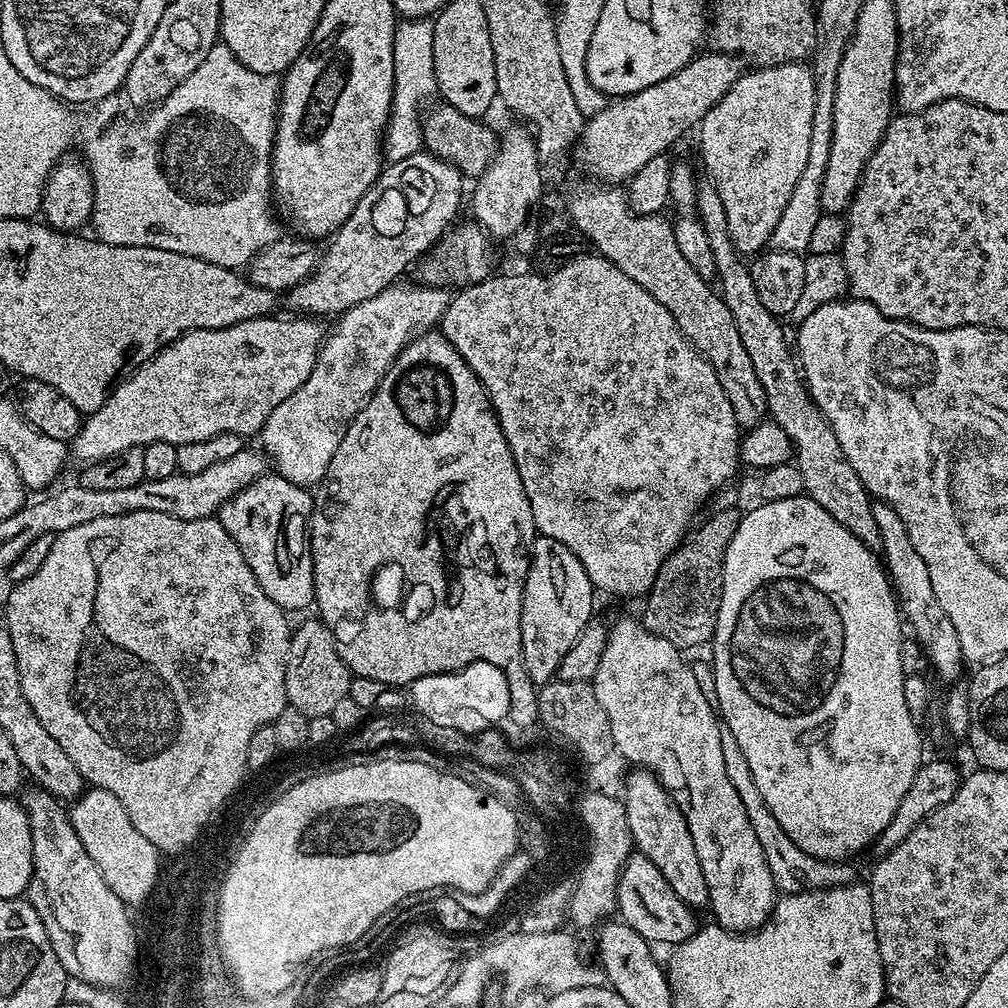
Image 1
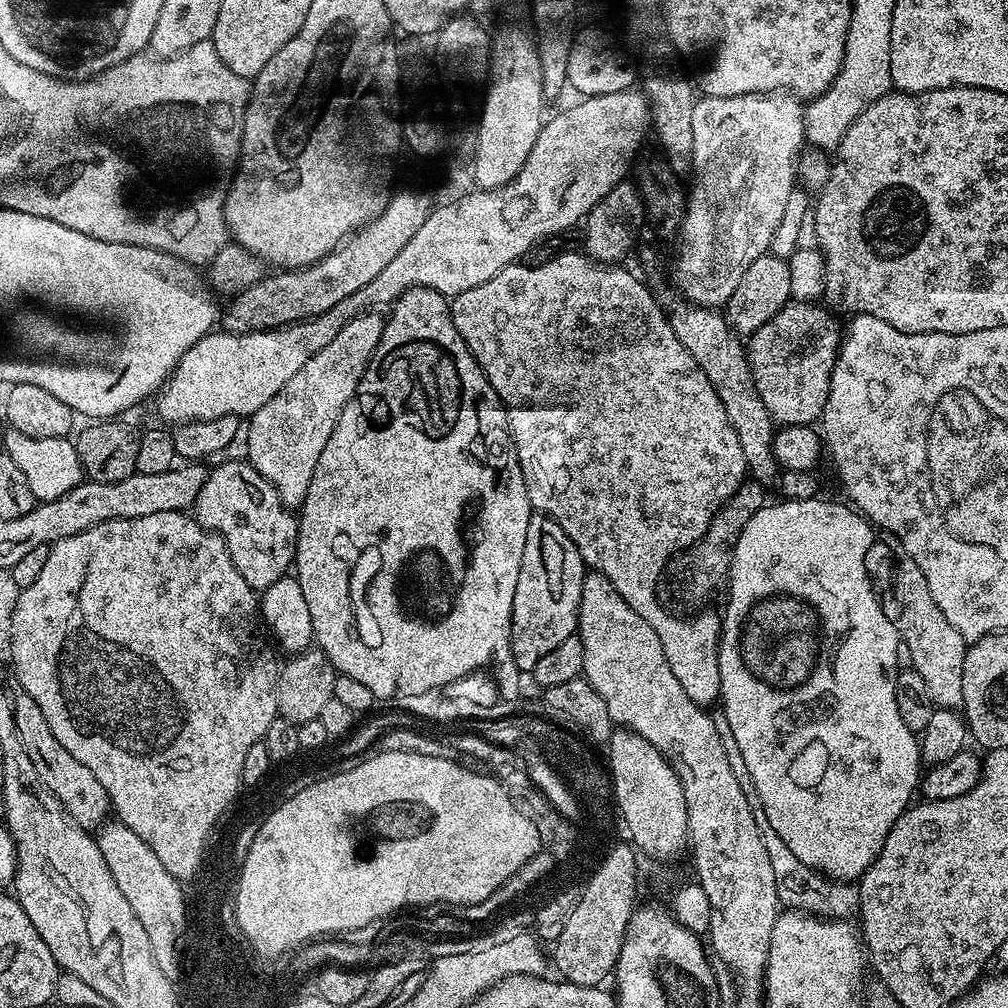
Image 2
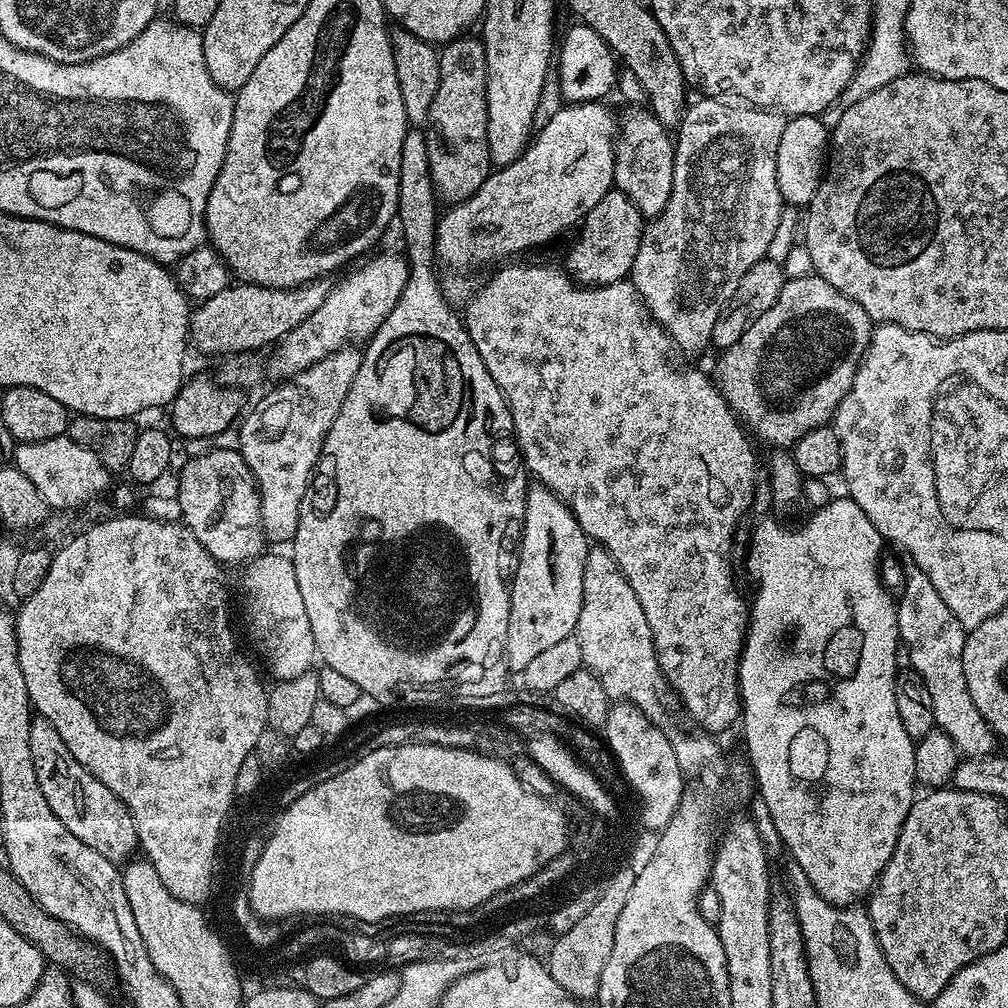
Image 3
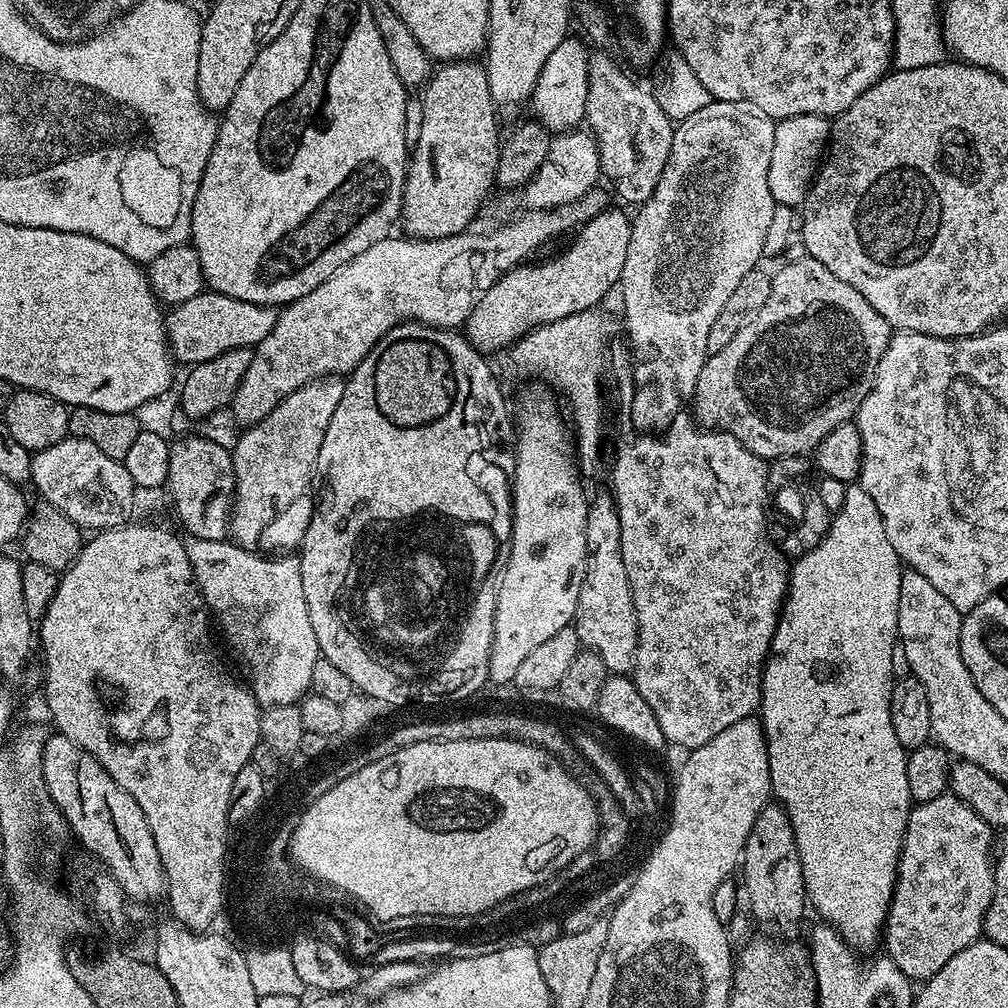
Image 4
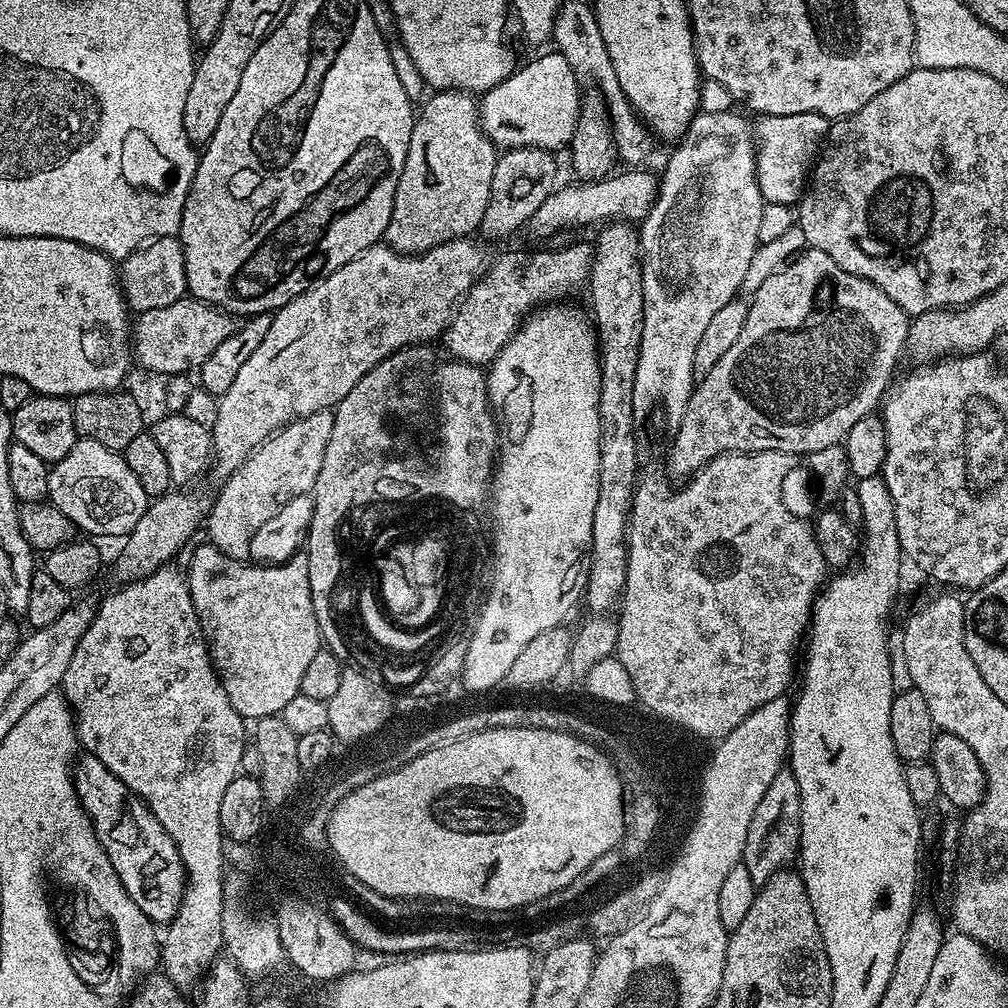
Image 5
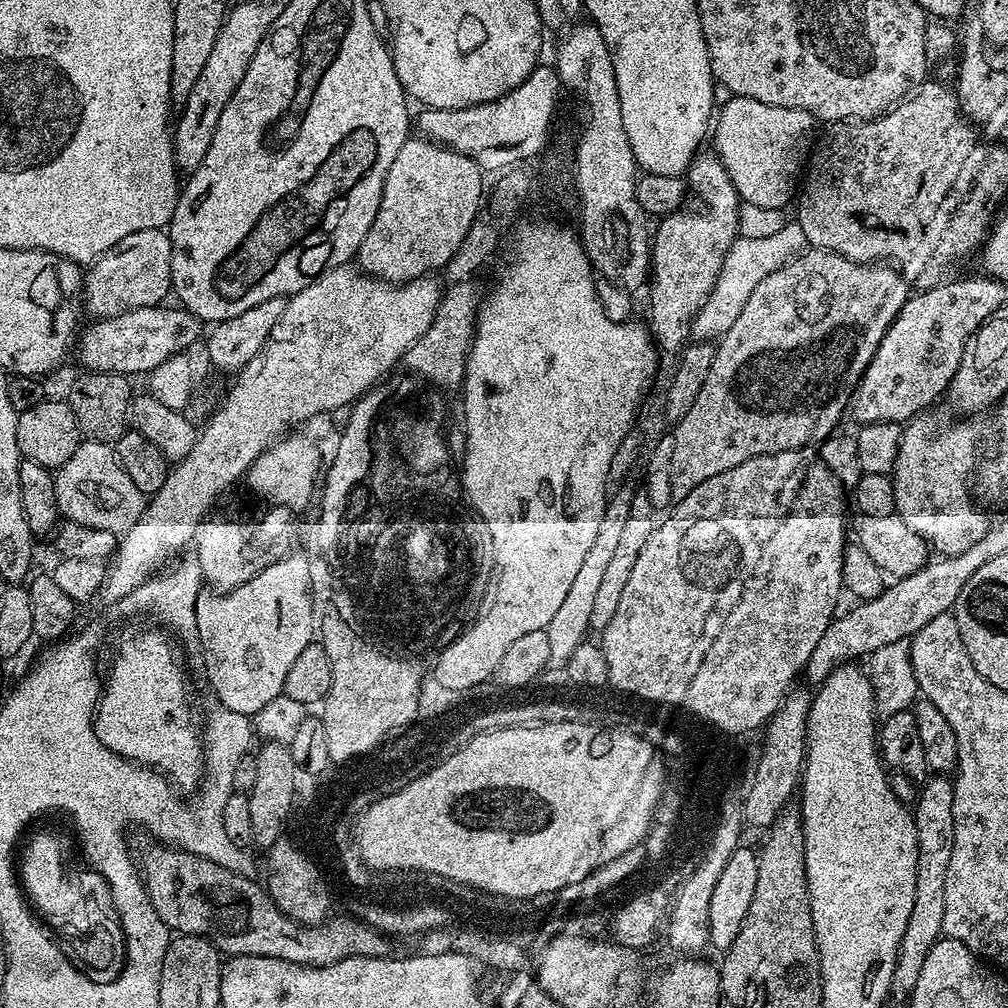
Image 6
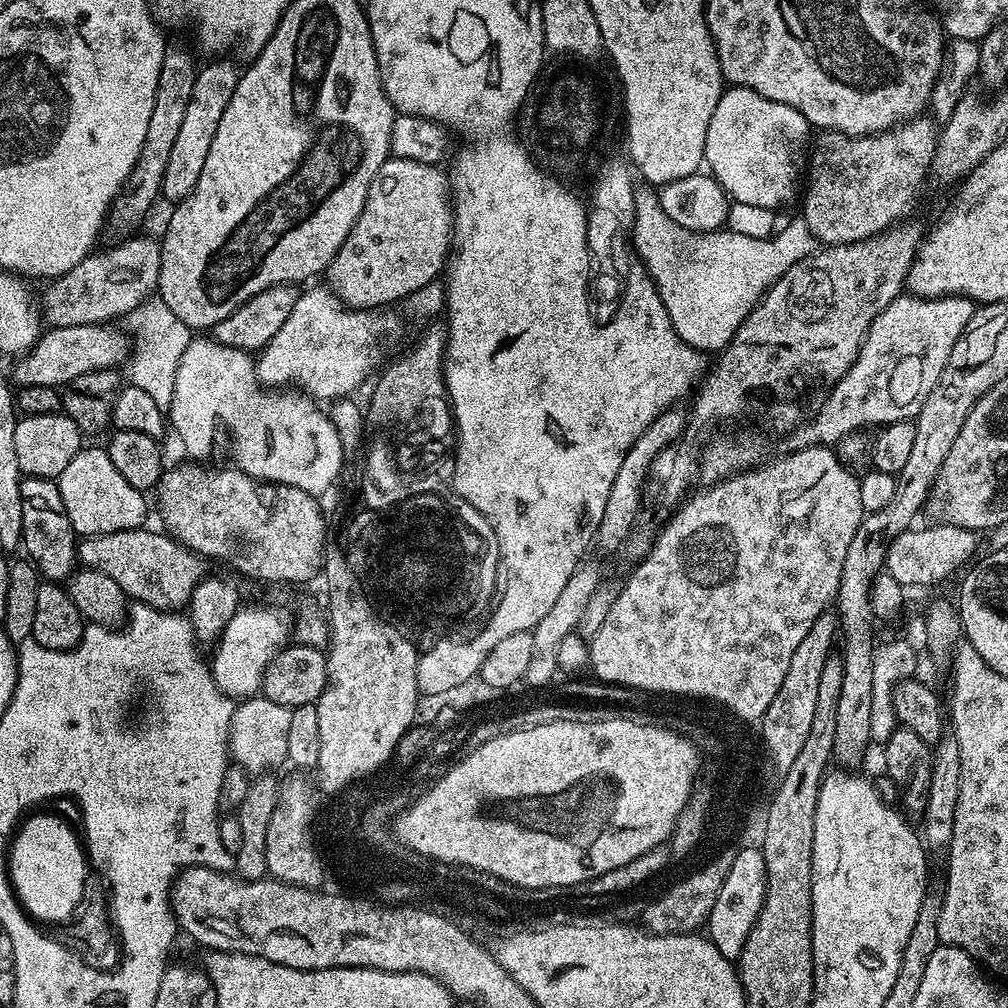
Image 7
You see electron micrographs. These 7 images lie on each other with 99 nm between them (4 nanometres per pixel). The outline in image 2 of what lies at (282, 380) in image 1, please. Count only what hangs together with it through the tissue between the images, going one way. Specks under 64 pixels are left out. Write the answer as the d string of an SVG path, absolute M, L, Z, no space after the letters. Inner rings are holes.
M328 316L328 320L305 320L265 332L213 330L182 354L178 366L155 397L156 412L168 426L223 416L250 418L338 333L336 316Z

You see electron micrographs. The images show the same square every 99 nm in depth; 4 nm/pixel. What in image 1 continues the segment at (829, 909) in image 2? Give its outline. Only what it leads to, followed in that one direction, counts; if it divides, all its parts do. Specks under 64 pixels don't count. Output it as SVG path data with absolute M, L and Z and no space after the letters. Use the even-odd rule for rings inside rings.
M726 730L722 731L722 758L726 762L726 775L730 777L734 790L738 790L738 798L742 798L742 806L746 806L746 818L750 818L750 826L754 826L754 834L758 842L762 842L762 854L766 854L770 874L781 893L795 892L801 886L811 890L813 888L840 888L844 884L857 883L858 876L852 862L814 858L806 854L806 850L802 850L802 846L798 846L794 838L790 838L790 834L782 830L782 826L778 826L778 818L770 814L766 802L762 802L762 794L758 791L758 786L754 786L754 774L750 774L750 766L746 763L746 757L742 755L738 741L734 739L734 734Z

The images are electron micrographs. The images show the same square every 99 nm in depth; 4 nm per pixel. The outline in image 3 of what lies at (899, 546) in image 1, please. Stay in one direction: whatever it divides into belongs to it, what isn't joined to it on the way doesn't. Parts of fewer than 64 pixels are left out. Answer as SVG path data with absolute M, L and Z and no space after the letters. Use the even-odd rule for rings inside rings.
M904 556L904 593L898 596L896 625L900 639L908 654L911 671L922 674L926 690L930 690L930 702L934 706L936 727L941 728L956 743L956 748L965 757L991 756L997 751L998 737L990 725L978 714L978 706L970 698L966 686L966 674L962 670L962 650L966 629L954 618L950 606L942 602L942 594L914 562Z

